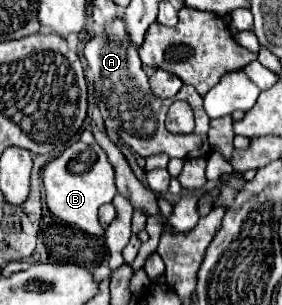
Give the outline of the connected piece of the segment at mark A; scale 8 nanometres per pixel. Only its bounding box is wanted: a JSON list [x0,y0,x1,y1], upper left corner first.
[85,18,209,160]

